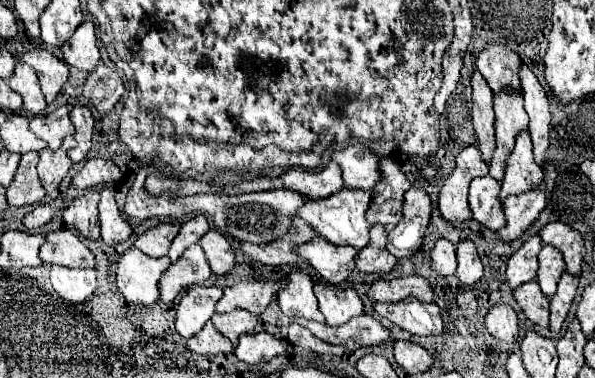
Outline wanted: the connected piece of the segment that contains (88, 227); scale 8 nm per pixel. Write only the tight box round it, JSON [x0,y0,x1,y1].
[63,193,99,239]

